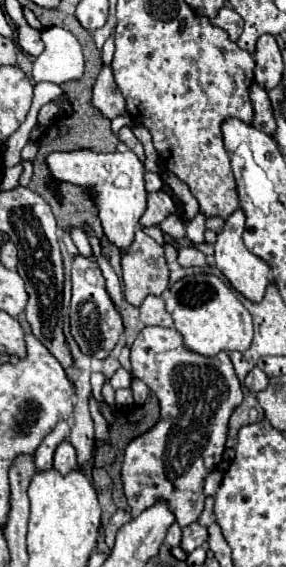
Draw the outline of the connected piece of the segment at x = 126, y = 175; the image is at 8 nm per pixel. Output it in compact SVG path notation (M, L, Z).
M72 151L72 153L50 153L46 157L50 173L56 181L68 181L74 185L90 187L92 199L98 205L98 217L104 227L104 235L122 253L134 243L134 231L140 217L146 211L146 189L144 189L144 163L134 151L126 153L94 153L94 151Z

